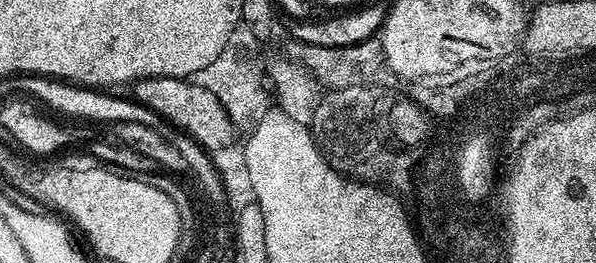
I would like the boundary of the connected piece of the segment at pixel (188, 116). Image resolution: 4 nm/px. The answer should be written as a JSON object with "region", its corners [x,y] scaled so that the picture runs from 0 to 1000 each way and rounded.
{"region":[[[243,297],[228,312],[220,346],[225,380],[270,441],[289,483],[312,502],[329,548],[359,582],[383,563],[394,506],[394,468],[386,452],[379,414],[364,361],[334,331],[320,308],[297,297]]]}

